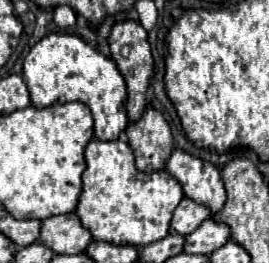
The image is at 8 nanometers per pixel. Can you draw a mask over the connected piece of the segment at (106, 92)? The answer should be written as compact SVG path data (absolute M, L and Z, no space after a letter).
M52 32L30 48L24 58L24 80L32 106L46 108L52 104L82 102L94 118L94 136L98 140L116 140L128 126L126 118L126 84L110 56L104 56L80 36L68 32Z

